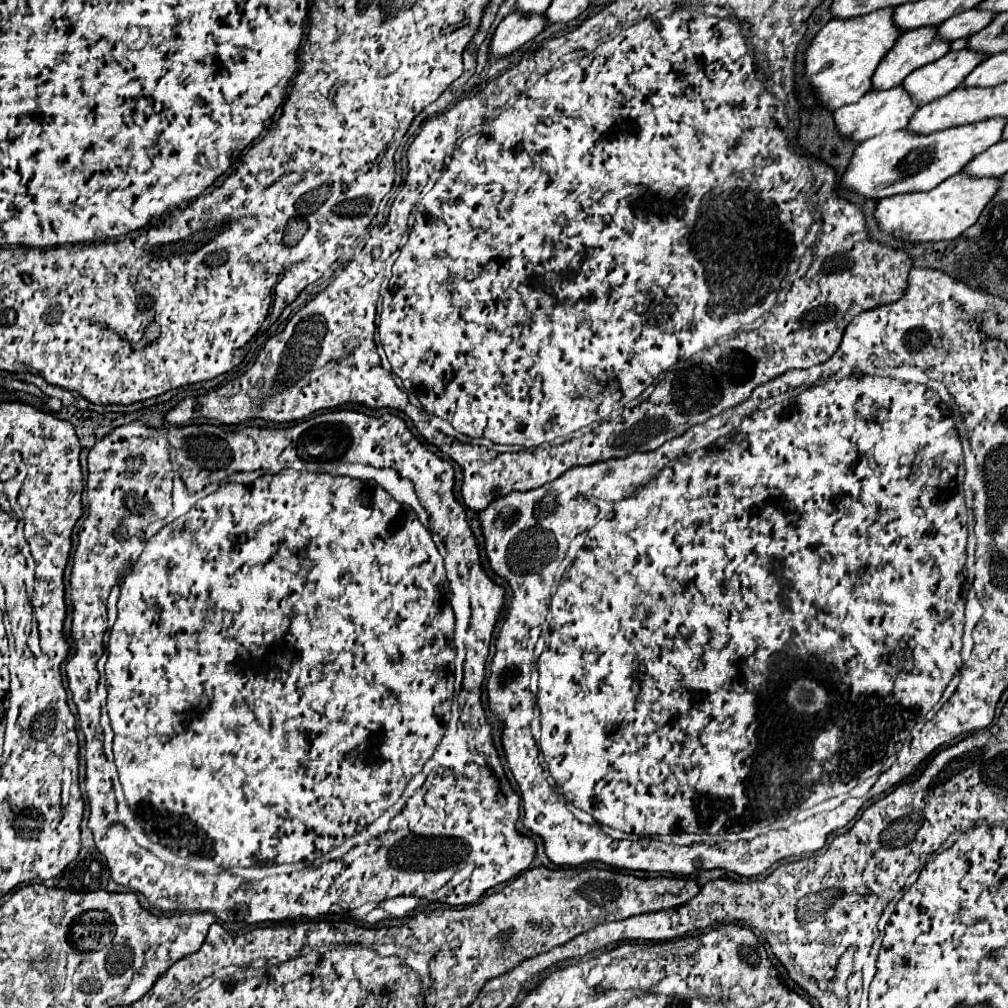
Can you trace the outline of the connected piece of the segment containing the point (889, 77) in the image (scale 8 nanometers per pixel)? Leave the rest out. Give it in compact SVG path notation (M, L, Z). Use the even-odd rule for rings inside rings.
M921 27L921 31L903 31L897 43L887 51L873 73L873 89L891 89L921 65L933 63L949 51L947 43L937 39L933 27Z

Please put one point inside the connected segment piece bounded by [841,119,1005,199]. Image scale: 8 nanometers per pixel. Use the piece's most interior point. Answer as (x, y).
(898, 162)

